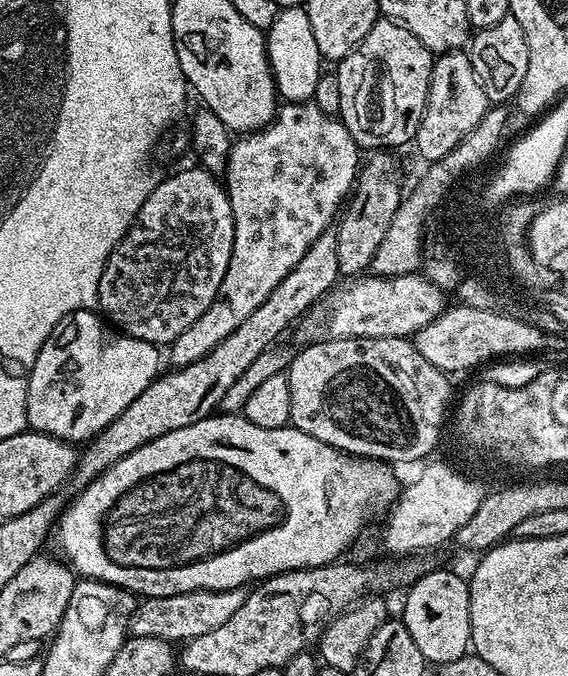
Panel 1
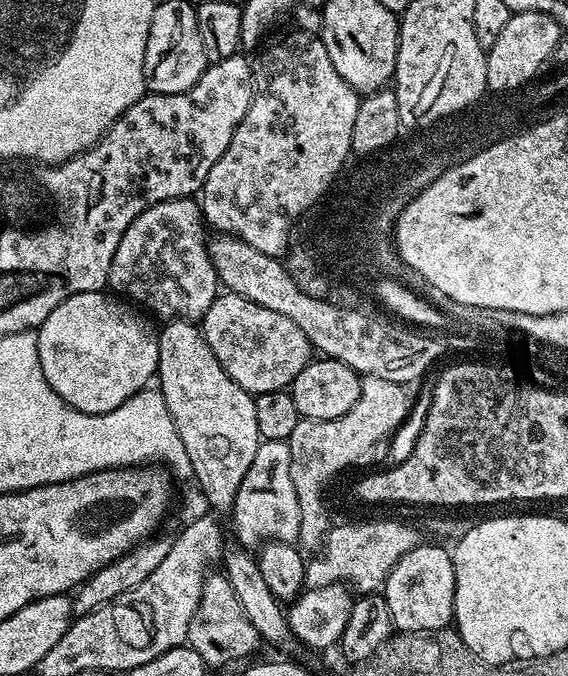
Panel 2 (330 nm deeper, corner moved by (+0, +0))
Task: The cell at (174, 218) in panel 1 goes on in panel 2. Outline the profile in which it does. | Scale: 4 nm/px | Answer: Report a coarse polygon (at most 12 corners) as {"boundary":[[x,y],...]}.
{"boundary":[[197,199],[151,204],[107,285],[164,320],[220,290]]}

